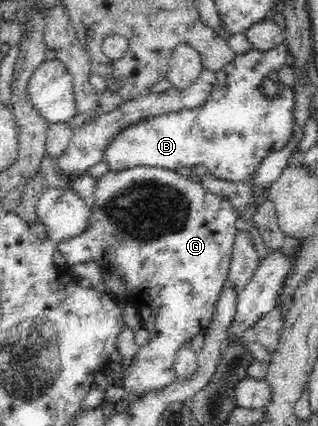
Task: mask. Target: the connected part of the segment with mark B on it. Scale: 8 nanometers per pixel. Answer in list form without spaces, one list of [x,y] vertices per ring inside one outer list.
[[[285,42],[266,50],[266,54],[256,62],[254,66],[240,66],[236,70],[236,59],[226,64],[224,68],[215,72],[217,82],[214,92],[204,104],[196,108],[182,109],[178,112],[169,112],[160,116],[153,116],[140,122],[131,124],[128,128],[119,132],[112,143],[106,147],[102,160],[110,167],[110,170],[126,170],[138,166],[152,168],[164,168],[178,171],[183,167],[205,166],[216,178],[244,183],[248,182],[256,168],[262,164],[262,160],[278,152],[286,146],[294,134],[294,97],[295,93],[290,86],[280,86],[279,95],[267,97],[262,94],[262,80],[275,82],[275,73],[289,63],[289,50]]]

